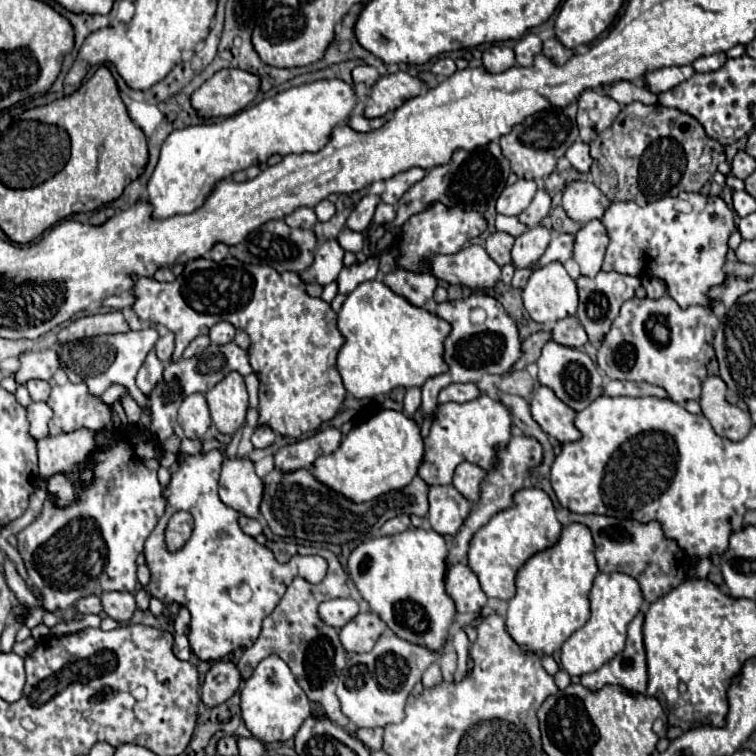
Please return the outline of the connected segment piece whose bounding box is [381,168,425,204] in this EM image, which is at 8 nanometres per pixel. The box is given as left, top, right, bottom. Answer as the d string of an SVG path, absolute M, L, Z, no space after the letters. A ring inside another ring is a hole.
M411 168L407 172L395 174L393 178L385 180L385 190L381 192L381 202L385 204L395 204L413 184L417 184L421 178L425 176L425 172L421 168Z

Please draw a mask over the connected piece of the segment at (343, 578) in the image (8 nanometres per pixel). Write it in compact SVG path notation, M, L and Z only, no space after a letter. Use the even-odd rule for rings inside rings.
M273 542L271 552L275 554L277 562L289 562L291 556L295 554L319 554L327 560L329 568L327 568L327 576L319 582L319 584L309 584L303 578L295 578L287 592L283 594L283 598L279 600L279 604L275 606L275 610L263 620L261 624L261 634L255 640L253 646L245 648L245 652L241 654L237 666L239 672L243 676L243 680L247 680L251 676L251 670L255 670L255 666L267 656L267 654L279 654L291 668L297 684L303 688L303 692L307 694L307 698L311 702L319 702L327 716L343 726L349 728L349 718L339 710L339 698L335 696L335 682L337 682L337 674L335 674L335 666L345 666L345 650L343 646L339 646L339 634L335 628L323 624L323 620L317 616L317 606L325 600L337 598L337 596L349 596L349 588L347 588L347 574L343 572L339 560L335 558L333 552L329 552L327 548L315 548L315 546L299 546L299 544L285 544L285 542Z

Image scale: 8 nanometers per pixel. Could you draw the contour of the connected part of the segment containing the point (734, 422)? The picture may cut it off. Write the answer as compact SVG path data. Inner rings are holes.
M709 376L703 382L701 410L721 438L739 442L749 434L753 424L751 424L749 412L725 400L725 392L727 392L725 382L719 376Z

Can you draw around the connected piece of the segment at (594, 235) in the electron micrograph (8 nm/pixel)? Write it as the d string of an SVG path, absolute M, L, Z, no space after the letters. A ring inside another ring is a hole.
M599 220L587 222L575 234L573 260L579 264L583 276L595 276L601 270L603 256L607 250L607 234Z

